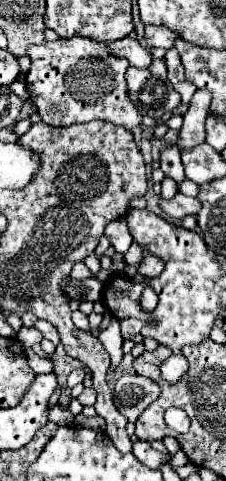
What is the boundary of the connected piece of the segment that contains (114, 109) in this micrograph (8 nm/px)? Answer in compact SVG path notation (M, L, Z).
M80 36L66 40L44 40L26 50L30 58L30 72L26 88L40 118L50 126L72 126L92 120L108 120L126 130L142 122L142 114L128 96L126 68L128 60L114 56L104 42L86 40Z

